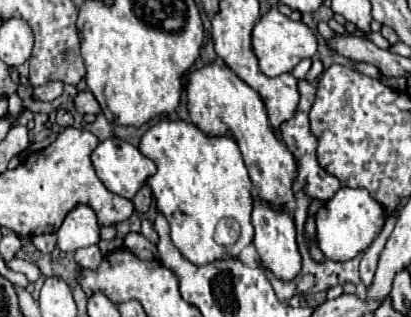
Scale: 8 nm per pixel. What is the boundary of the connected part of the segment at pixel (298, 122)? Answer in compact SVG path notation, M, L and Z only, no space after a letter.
M300 81L298 89L300 89L300 105L298 105L298 111L296 111L294 119L290 119L288 123L284 123L284 125L280 127L280 135L282 135L282 141L286 143L286 147L290 149L290 153L294 155L294 159L296 159L296 173L298 173L298 175L296 175L296 181L300 181L300 183L304 185L304 191L306 191L306 195L308 195L310 199L316 199L316 201L320 201L320 203L326 203L326 201L330 201L330 199L336 195L336 191L340 189L340 181L338 181L336 177L328 175L326 171L322 171L322 167L320 167L318 161L316 161L316 145L318 145L318 141L316 141L316 137L310 133L310 125L308 125L308 111L310 111L310 107L312 107L316 89L314 89L308 81Z

